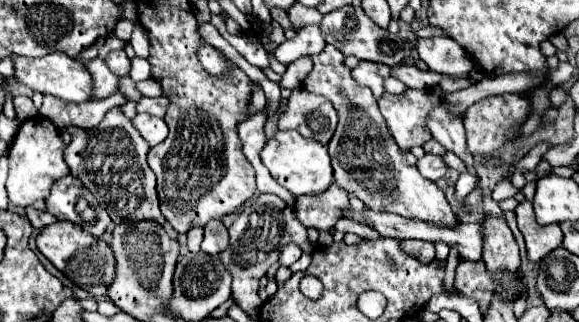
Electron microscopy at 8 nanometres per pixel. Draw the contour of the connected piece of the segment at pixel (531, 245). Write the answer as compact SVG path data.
M523 200L521 204L517 204L515 214L517 214L517 226L521 234L525 236L527 254L531 262L539 262L545 254L561 246L563 232L559 224L549 224L549 226L537 224L529 200Z

